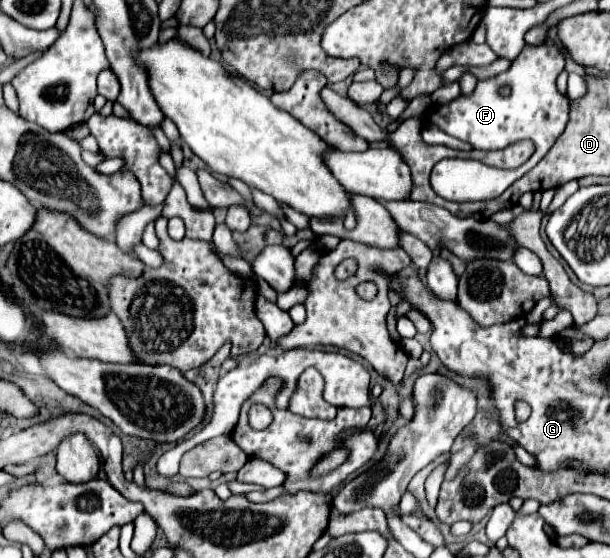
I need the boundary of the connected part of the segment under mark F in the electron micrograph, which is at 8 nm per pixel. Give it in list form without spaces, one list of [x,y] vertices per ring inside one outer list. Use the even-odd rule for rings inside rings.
[[[525,45],[521,55],[513,61],[511,69],[489,79],[479,79],[471,95],[459,95],[451,103],[437,105],[427,115],[427,121],[437,125],[447,135],[469,141],[475,149],[499,151],[517,141],[529,139],[535,143],[533,155],[525,161],[525,171],[529,171],[541,157],[549,151],[555,139],[565,131],[569,121],[569,101],[563,97],[555,81],[565,67],[563,53],[553,45]],[[499,85],[511,85],[511,95],[501,97],[497,93]]]

